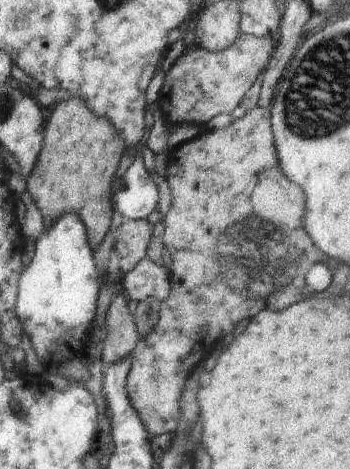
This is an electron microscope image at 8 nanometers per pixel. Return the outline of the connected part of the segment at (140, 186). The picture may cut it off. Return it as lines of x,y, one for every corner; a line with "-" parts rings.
140,150
120,180
121,189
113,197
115,207
123,219
145,220
159,205
159,187
145,170

